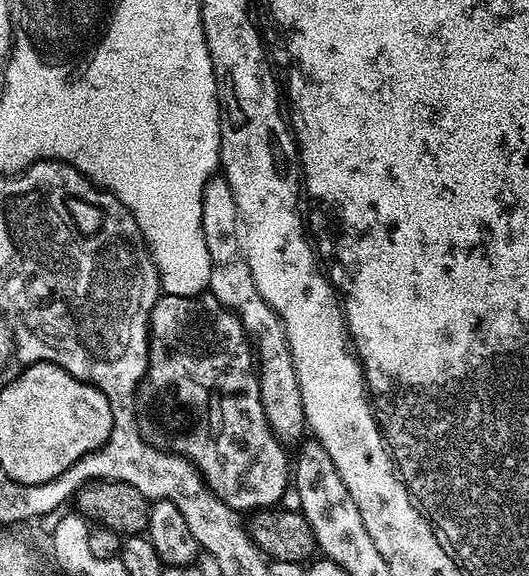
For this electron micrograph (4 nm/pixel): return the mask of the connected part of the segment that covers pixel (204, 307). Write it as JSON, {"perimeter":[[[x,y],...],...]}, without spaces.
{"perimeter":[[[165,294],[159,295],[158,301],[154,304],[154,309],[152,310],[152,314],[150,315],[150,367],[148,369],[148,385],[150,384],[150,388],[154,391],[154,400],[158,403],[158,424],[162,427],[162,440],[161,443],[165,445],[169,451],[177,452],[180,456],[185,456],[187,460],[190,461],[191,464],[197,468],[198,473],[202,476],[203,480],[206,482],[207,488],[211,488],[211,490],[216,494],[216,498],[220,498],[223,502],[229,506],[229,508],[233,508],[235,512],[239,514],[253,514],[264,508],[272,508],[275,507],[279,503],[278,500],[282,495],[285,494],[286,488],[288,492],[288,485],[292,480],[292,468],[288,463],[286,464],[286,452],[284,449],[283,441],[279,440],[277,436],[275,436],[274,432],[268,426],[268,418],[264,418],[264,406],[260,402],[260,386],[258,385],[258,373],[256,371],[256,356],[252,351],[251,341],[248,339],[246,335],[246,331],[242,328],[242,321],[238,319],[237,316],[234,315],[233,312],[229,312],[223,304],[220,303],[219,300],[215,296],[211,296],[209,294],[199,295],[197,298],[193,296],[168,296]]]}

